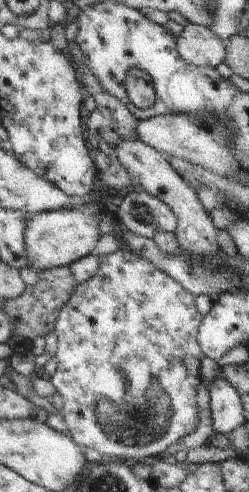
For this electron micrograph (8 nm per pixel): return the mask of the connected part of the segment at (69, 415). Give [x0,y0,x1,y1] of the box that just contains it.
[51,246,205,462]

